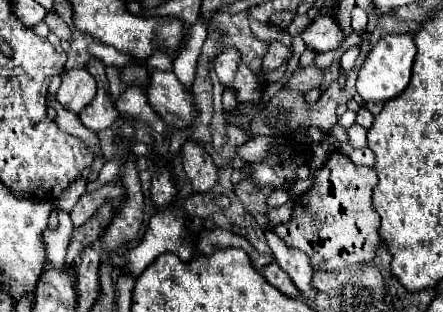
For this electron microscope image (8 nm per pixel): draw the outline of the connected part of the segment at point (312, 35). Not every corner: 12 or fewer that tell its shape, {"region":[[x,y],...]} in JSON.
{"region":[[316,17],[302,33],[308,49],[338,49],[346,37],[334,17]]}

